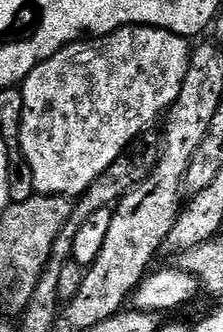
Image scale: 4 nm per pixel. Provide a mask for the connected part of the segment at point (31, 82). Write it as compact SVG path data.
M122 26L114 34L105 34L102 38L91 38L79 42L73 42L70 46L64 46L59 52L52 54L47 60L43 60L30 72L21 83L19 89L23 96L23 116L21 117L21 140L19 149L33 173L33 186L37 194L60 194L62 196L84 195L91 186L98 185L99 180L109 169L116 167L122 155L134 145L132 143L145 130L145 125L157 114L160 106L169 108L180 96L181 86L189 71L189 59L191 46L180 34L172 34L170 30L160 30L157 26Z

